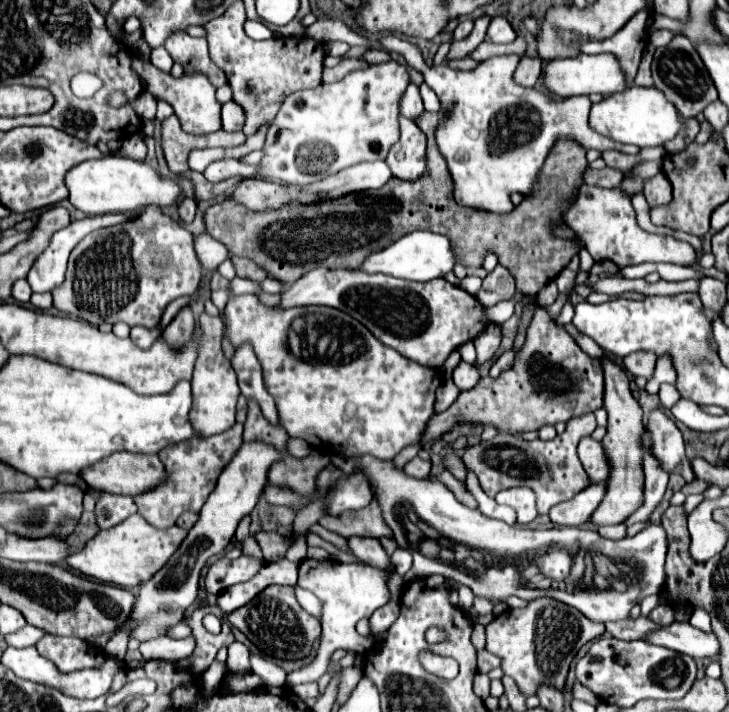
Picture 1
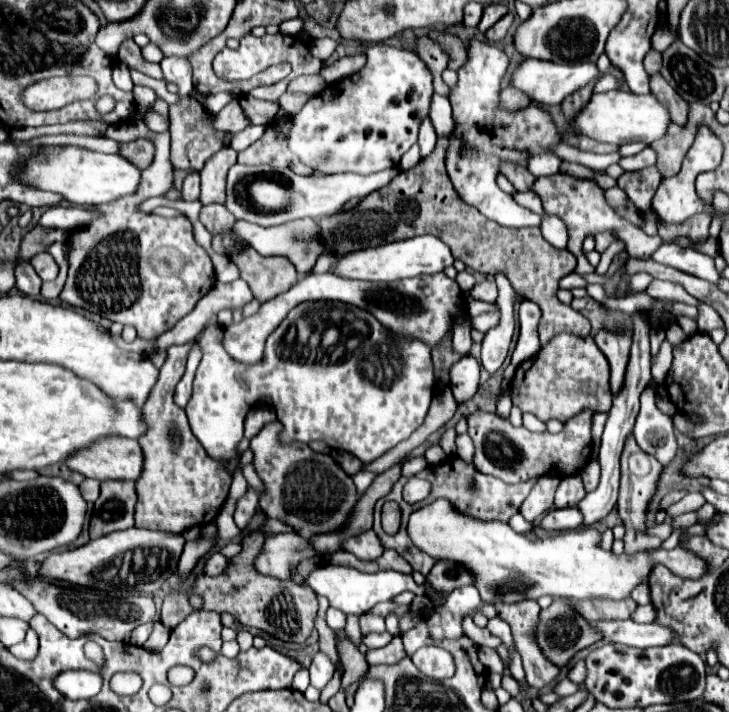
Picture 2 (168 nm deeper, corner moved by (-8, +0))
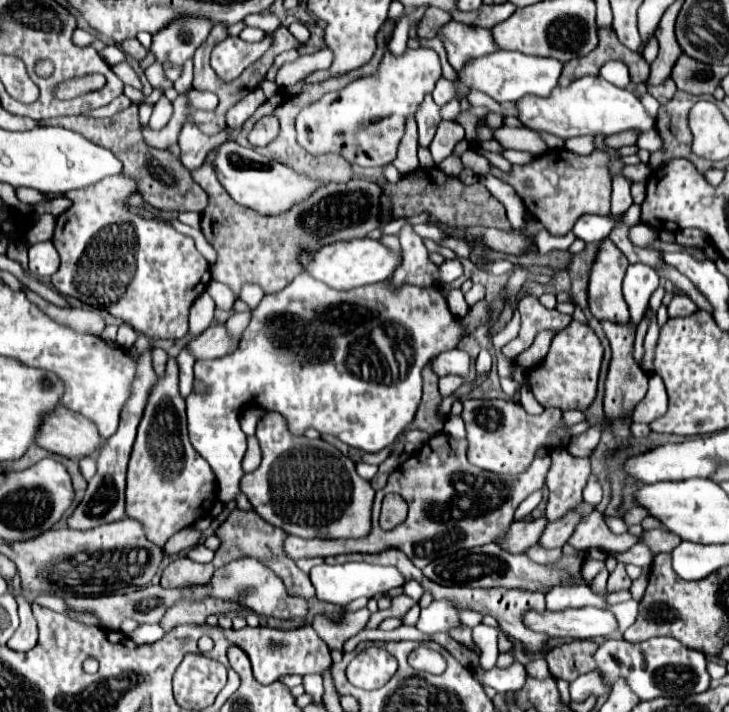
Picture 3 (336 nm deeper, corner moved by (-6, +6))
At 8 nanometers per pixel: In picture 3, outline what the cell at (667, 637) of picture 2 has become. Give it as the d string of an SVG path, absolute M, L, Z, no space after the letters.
M568 608L560 612L544 610L538 614L536 610L528 610L524 614L526 626L534 632L548 634L550 638L558 638L564 642L594 638L594 636L614 636L616 634L616 618L608 610L600 608Z

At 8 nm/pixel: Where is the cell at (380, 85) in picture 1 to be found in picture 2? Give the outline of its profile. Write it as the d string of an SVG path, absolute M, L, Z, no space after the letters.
M374 44L366 50L366 56L368 62L360 72L326 86L320 94L310 98L298 114L292 116L292 128L288 132L288 148L300 158L302 164L310 166L314 172L372 174L378 170L398 166L402 154L410 150L412 144L416 144L420 120L430 110L430 98L434 92L432 74L414 52L402 48Z

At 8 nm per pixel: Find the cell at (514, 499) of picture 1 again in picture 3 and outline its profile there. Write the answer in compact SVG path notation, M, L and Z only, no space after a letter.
M536 492L536 494L532 494L530 498L526 498L526 500L518 506L518 510L514 512L514 520L524 520L524 518L540 504L540 500L542 500L542 492Z

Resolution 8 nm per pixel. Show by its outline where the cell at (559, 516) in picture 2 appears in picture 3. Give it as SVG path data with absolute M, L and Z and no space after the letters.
M546 518L512 522L510 524L510 534L506 534L506 538L498 538L496 544L502 546L504 550L510 550L512 554L526 552L530 546L534 546L538 542L546 524L548 524Z

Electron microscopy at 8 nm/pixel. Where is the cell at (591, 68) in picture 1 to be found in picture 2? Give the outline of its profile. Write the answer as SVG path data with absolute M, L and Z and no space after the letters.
M528 58L516 68L510 84L524 90L526 94L530 94L532 102L536 102L540 106L556 106L556 104L562 104L562 100L566 96L574 94L576 90L584 88L586 84L594 82L596 78L600 78L600 70L596 68L596 64L590 64L590 62L588 64L556 64L556 62Z

